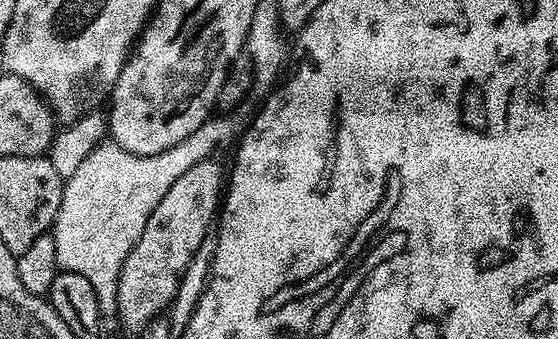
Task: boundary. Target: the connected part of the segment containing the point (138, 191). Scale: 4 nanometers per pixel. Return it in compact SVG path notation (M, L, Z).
M248 99L236 109L220 112L220 117L208 117L197 131L185 135L181 143L173 143L173 147L165 147L165 151L157 151L157 155L133 155L116 141L104 139L72 177L64 180L61 207L53 226L57 263L64 273L76 273L89 279L93 291L97 291L99 309L105 315L115 313L121 267L137 239L141 239L141 231L145 231L145 223L149 223L149 215L153 215L157 203L165 199L169 187L173 187L189 167L212 160L218 149L234 146L242 138L257 112L253 101Z

